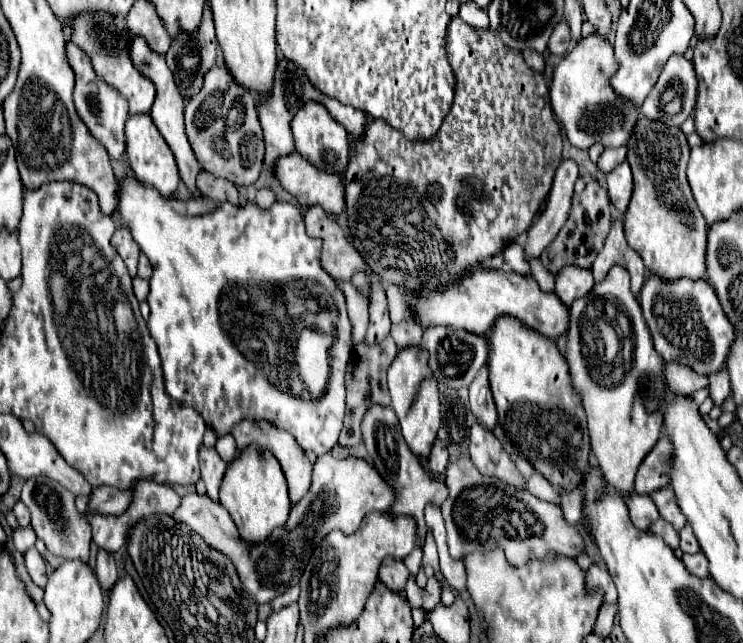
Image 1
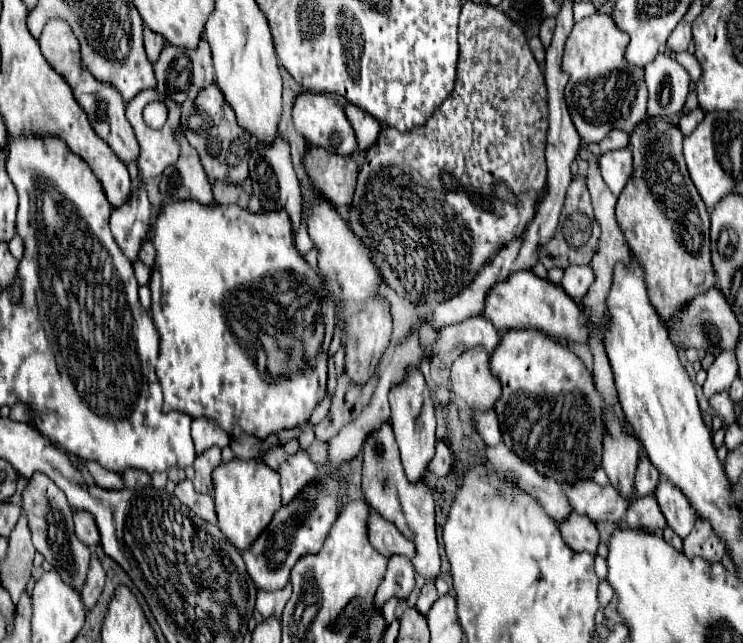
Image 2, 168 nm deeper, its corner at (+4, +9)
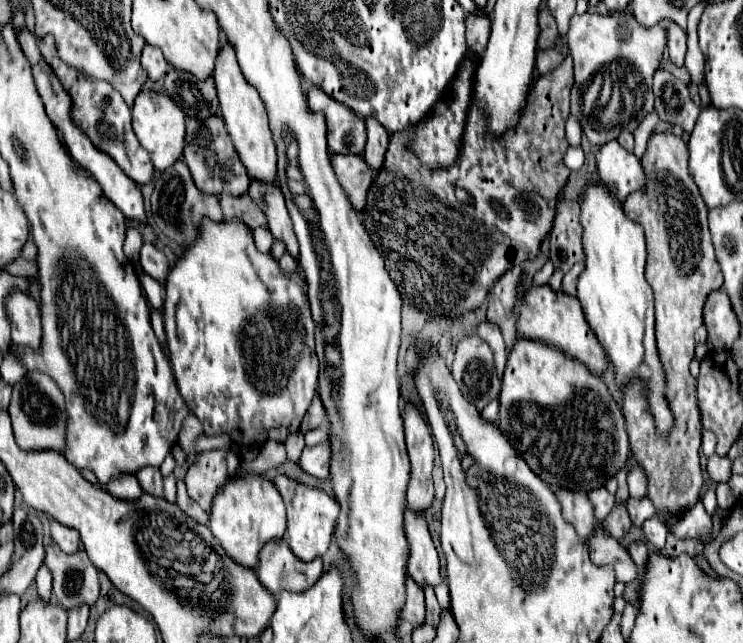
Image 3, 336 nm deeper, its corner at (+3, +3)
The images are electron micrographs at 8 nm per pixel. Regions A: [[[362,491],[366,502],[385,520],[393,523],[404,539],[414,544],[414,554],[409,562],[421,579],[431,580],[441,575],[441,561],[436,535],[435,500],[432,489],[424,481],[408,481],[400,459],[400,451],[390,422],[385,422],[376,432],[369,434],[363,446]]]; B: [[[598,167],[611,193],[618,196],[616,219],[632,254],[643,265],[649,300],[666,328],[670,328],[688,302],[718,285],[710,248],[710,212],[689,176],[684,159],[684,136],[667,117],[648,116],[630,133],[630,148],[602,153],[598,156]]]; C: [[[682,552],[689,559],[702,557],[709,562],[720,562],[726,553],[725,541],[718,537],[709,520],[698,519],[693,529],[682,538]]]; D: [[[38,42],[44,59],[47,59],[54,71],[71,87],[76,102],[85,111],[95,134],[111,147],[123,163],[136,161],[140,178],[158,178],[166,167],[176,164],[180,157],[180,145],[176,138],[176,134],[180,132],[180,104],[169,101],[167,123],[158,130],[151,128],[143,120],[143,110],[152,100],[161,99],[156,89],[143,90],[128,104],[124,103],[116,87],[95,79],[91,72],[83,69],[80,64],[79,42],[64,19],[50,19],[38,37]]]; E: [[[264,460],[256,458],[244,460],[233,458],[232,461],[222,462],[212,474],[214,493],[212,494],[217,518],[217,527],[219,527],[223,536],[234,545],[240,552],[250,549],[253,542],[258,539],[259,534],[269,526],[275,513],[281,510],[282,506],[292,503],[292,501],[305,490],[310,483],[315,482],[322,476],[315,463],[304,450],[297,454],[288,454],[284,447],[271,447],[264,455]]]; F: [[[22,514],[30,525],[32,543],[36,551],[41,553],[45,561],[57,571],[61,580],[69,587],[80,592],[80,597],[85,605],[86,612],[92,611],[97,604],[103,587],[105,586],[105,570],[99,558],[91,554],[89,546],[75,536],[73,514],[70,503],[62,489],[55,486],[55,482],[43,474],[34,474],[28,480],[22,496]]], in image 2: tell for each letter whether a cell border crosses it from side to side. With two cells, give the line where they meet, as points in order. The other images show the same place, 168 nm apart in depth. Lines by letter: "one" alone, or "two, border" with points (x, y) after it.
A: one
B: two, border (630, 148), (632, 172), (623, 190), (617, 195)
C: one
D: two, border (126, 104), (125, 115), (139, 145), (139, 154), (136, 161)
E: two, border (264, 460), (279, 475), (279, 491), (282, 505)
F: two, border (92, 554), (86, 579), (80, 591)

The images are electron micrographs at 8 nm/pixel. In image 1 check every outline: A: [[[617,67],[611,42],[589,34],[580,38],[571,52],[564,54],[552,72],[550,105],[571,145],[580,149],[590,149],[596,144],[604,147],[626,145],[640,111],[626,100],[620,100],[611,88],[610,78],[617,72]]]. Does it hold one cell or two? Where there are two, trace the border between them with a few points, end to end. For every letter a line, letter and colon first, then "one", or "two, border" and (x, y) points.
A: one

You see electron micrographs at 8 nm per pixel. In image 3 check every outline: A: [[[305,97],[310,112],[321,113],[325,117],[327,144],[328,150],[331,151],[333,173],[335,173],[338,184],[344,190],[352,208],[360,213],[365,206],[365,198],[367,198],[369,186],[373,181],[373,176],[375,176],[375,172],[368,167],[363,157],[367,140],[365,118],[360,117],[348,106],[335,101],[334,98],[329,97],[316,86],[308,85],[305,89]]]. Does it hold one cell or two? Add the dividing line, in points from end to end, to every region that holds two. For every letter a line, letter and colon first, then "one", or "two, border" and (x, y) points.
A: two, border (331, 154), (347, 154), (362, 154)

